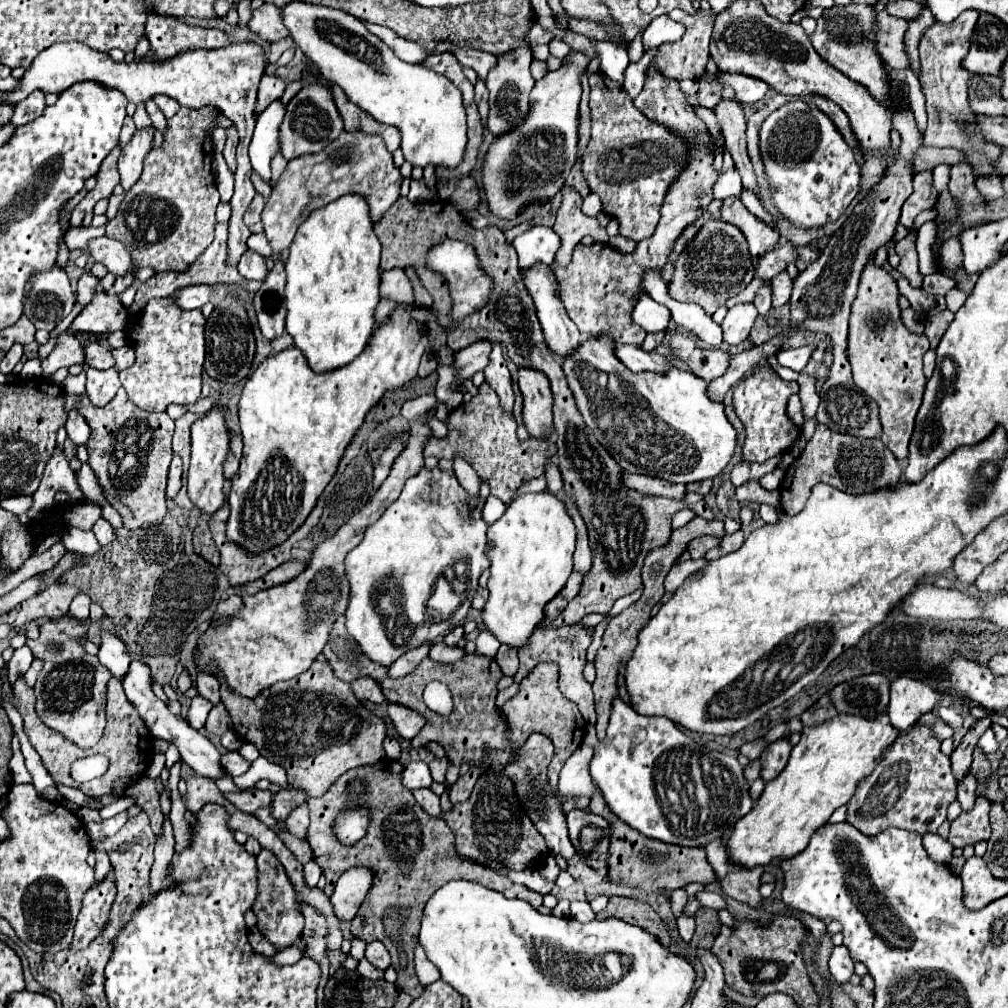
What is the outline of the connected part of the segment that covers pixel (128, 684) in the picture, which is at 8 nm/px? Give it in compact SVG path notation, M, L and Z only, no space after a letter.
M136 660L130 664L130 672L128 672L126 678L122 680L122 686L124 686L124 692L126 692L128 700L130 700L130 702L136 706L136 710L140 712L140 716L142 716L144 724L148 726L150 734L152 734L154 738L162 738L162 740L172 742L172 744L178 748L182 762L188 764L198 776L208 776L208 778L212 778L212 780L224 776L224 770L222 770L222 766L220 766L220 762L218 762L218 760L220 760L220 752L214 748L214 744L212 744L206 736L202 736L198 730L190 728L190 724L188 724L182 716L174 716L174 714L166 708L166 704L164 704L160 698L154 696L154 692L152 692L152 688L150 688L150 680L152 680L152 678L150 678L150 668L148 668L146 664L142 664L142 662L136 662Z

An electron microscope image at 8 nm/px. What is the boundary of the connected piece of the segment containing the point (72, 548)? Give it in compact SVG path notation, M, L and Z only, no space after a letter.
M74 528L62 532L62 544L68 552L78 552L78 554L96 554L100 550L100 544L92 536L92 532L82 532Z

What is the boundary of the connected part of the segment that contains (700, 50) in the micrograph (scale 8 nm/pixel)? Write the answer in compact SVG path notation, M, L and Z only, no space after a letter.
M670 10L666 16L680 22L680 24L684 24L686 32L680 40L666 42L658 48L658 52L654 56L654 66L666 78L698 80L706 72L706 60L710 56L708 54L708 44L710 44L710 34L712 34L712 26L714 26L714 16L710 14L710 10L696 10L694 16L686 16L684 10Z

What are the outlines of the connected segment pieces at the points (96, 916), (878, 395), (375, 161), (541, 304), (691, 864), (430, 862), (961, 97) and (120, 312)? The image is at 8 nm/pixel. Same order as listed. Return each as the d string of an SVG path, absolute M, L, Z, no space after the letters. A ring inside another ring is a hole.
M110 876L84 894L70 950L82 950L94 938L98 938L98 934L102 934L102 928L106 928L108 922L110 906L114 902L114 894L116 894L116 884Z
M870 260L862 272L858 296L850 312L846 354L852 364L856 386L878 404L880 422L884 424L884 436L880 436L880 440L900 462L904 462L926 386L922 356L930 346L926 336L918 336L902 324L898 296L896 280L884 268L876 268Z
M342 132L330 146L318 154L306 154L288 162L278 184L272 188L272 196L262 210L264 234L278 254L290 248L298 226L318 208L338 200L344 194L360 194L370 206L370 220L378 222L382 214L400 196L400 170L392 162L392 154L386 150L380 136L368 136L358 132Z
M534 266L530 272L524 272L524 284L536 304L536 310L538 310L538 318L540 318L540 324L542 324L542 330L544 330L544 338L546 338L546 344L550 346L550 350L554 354L558 354L560 358L568 358L574 350L578 350L578 346L582 344L580 340L580 332L578 328L574 326L574 322L570 320L570 316L566 314L566 308L562 306L562 300L556 296L556 286L558 282L554 282L554 274L550 272L548 266Z
M594 790L590 810L594 814L600 814L610 824L610 850L608 850L608 880L614 884L624 884L630 888L640 888L646 892L672 892L678 888L684 888L690 882L710 884L716 880L712 866L706 860L704 848L684 848L676 844L666 844L660 840L652 840L638 830L624 824L620 818L612 814L612 810L606 806L602 792Z
M382 758L380 762L372 764L372 766L360 766L354 768L346 774L342 774L338 778L338 782L334 782L330 786L330 790L320 796L320 798L310 798L308 806L310 806L310 826L308 826L308 836L306 842L310 844L312 850L312 860L320 866L322 874L326 876L326 886L324 886L324 894L330 896L334 890L334 882L338 880L338 876L352 868L352 866L366 866L370 870L374 870L374 882L372 888L368 890L366 898L364 898L364 918L366 918L366 926L362 928L354 928L352 936L360 938L364 942L388 942L386 934L384 934L384 926L382 926L382 914L386 912L388 906L398 904L404 906L408 910L408 920L402 926L402 938L404 940L414 940L416 938L416 916L422 916L422 908L426 906L426 902L430 900L430 896L446 882L460 878L460 880L468 880L468 882L478 882L490 890L498 890L508 898L520 898L531 904L535 909L540 907L543 902L543 896L510 882L506 876L496 874L490 868L482 868L482 866L474 866L472 862L466 862L462 858L456 856L454 852L454 834L450 832L448 824L442 818L432 818L428 816L414 800L414 796L410 794L410 790L406 790L402 786L402 764L398 764L396 760L388 760ZM354 780L362 780L366 790L364 796L366 800L364 806L374 814L368 834L352 848L340 846L334 840L332 834L332 822L334 816L346 808L348 800L348 784Z
M962 12L954 22L942 24L934 22L926 30L920 42L920 88L926 96L928 128L924 134L926 146L936 148L956 148L966 154L966 162L972 166L976 176L1000 176L994 168L996 160L1002 154L1002 146L986 142L980 130L974 126L974 112L968 106L968 80L970 74L962 68L962 58L970 46L970 34L976 26L978 12ZM968 126L968 128L966 128Z
M98 292L94 300L74 318L70 324L70 334L90 332L90 334L106 334L122 330L128 322L128 310L120 304L116 296L106 296Z

